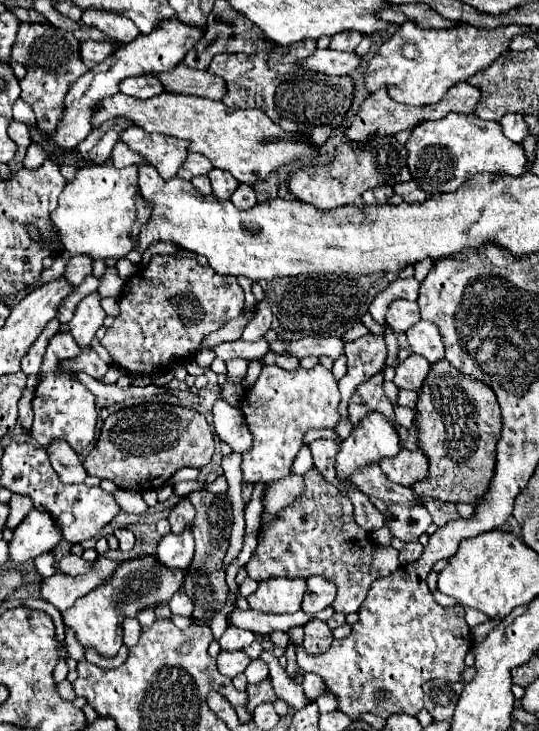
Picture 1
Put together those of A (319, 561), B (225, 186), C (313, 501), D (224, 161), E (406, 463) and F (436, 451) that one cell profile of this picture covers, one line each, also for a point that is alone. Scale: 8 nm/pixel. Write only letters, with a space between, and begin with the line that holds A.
A C
B
D
E
F

